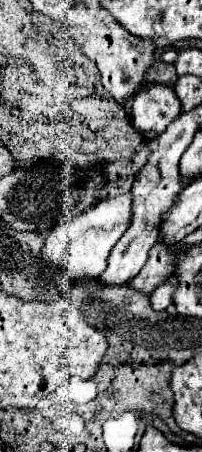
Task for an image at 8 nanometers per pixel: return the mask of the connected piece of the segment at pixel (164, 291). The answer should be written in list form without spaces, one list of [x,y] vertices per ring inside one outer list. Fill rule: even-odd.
[[[175,276],[169,278],[169,280],[165,280],[165,284],[161,284],[161,286],[151,294],[151,308],[153,308],[155,312],[163,312],[163,310],[171,304],[171,296],[173,296],[171,288],[177,284],[175,280],[177,280]]]

